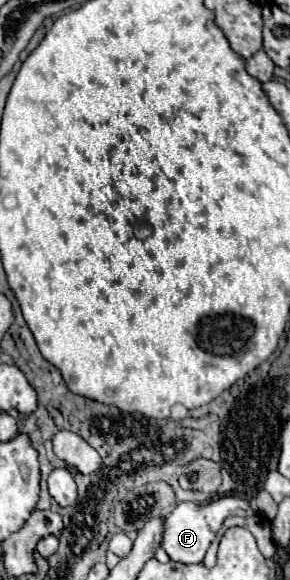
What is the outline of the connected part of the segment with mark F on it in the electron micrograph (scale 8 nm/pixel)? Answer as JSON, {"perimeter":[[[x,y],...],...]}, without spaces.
{"perimeter":[[[225,496],[219,500],[211,500],[209,504],[193,504],[193,502],[179,502],[175,504],[173,512],[165,518],[165,534],[163,534],[163,550],[171,556],[175,562],[183,564],[199,564],[203,562],[205,552],[209,550],[211,542],[217,538],[217,532],[221,530],[223,522],[231,516],[253,516],[253,508],[247,500],[237,496]]]}

